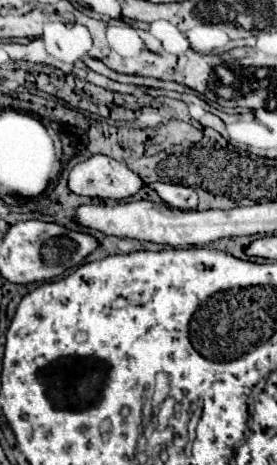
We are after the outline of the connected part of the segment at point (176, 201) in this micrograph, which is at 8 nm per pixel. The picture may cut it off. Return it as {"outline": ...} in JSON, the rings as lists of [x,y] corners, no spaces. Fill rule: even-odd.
{"outline":[[[160,183],[160,197],[166,205],[176,209],[196,209],[198,205],[196,191],[176,183]]]}

